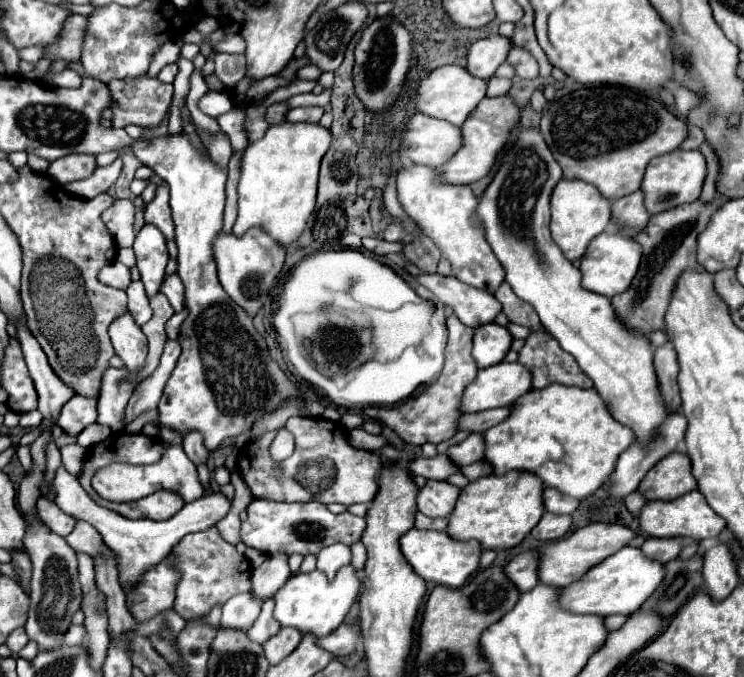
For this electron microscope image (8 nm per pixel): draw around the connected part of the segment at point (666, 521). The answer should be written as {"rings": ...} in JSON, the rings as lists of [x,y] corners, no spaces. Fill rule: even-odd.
{"rings":[[[693,490],[671,502],[647,502],[641,510],[639,526],[645,534],[653,538],[689,538],[701,542],[717,538],[721,530],[725,530],[727,522],[705,502],[705,496],[699,490]]]}

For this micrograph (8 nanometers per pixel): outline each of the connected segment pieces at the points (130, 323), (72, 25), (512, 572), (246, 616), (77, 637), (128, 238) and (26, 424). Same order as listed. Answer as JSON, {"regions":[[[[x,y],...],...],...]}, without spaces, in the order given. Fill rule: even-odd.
{"regions":[[[[123,314],[121,318],[117,318],[109,326],[109,334],[115,354],[123,360],[125,370],[129,370],[131,374],[143,370],[147,358],[147,338],[135,324],[131,314]]],[[[73,14],[67,18],[63,32],[61,32],[61,42],[47,46],[47,54],[45,58],[49,58],[51,62],[57,58],[63,58],[67,62],[75,62],[81,56],[81,48],[83,48],[83,40],[85,40],[85,28],[87,28],[87,18]]],[[[523,552],[515,556],[505,568],[505,576],[515,584],[515,588],[523,594],[537,586],[537,556],[535,552]]],[[[243,592],[243,594],[229,598],[229,602],[225,602],[225,606],[223,606],[221,626],[247,630],[255,622],[255,618],[259,616],[261,602],[263,600],[253,596],[253,592]]],[[[69,626],[63,634],[63,644],[81,646],[81,642],[85,642],[85,628],[83,626]]],[[[115,200],[105,212],[103,222],[113,234],[119,248],[133,246],[135,232],[133,232],[133,218],[135,218],[135,206],[129,200]]],[[[33,410],[23,413],[20,416],[19,426],[22,428],[38,427],[42,421],[42,415],[39,410]]]]}

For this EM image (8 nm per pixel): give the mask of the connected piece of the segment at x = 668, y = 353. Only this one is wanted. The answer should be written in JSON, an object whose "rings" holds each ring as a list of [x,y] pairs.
{"rings":[[[667,340],[663,346],[655,348],[655,370],[661,382],[663,398],[669,404],[669,408],[679,410],[681,406],[681,396],[679,396],[679,386],[677,386],[677,374],[679,374],[679,362],[677,362],[677,352],[673,350],[673,342]]]}

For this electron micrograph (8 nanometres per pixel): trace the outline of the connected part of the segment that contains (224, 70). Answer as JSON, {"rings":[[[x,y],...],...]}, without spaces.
{"rings":[[[215,54],[215,74],[227,86],[235,86],[245,72],[245,54]]]}

